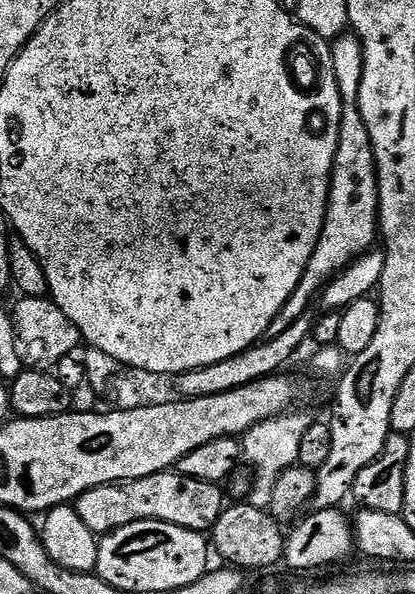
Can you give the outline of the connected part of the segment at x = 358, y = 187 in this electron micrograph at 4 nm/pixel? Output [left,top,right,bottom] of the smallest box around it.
[268,33,379,338]

